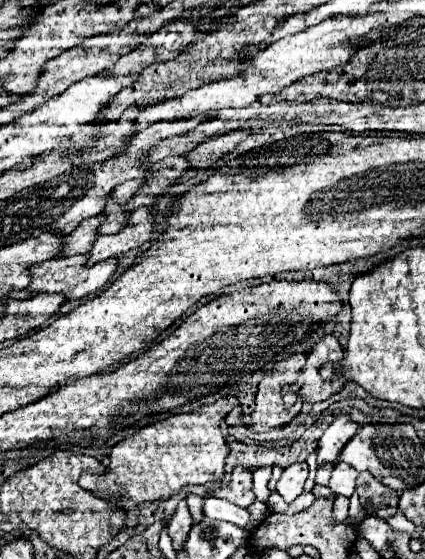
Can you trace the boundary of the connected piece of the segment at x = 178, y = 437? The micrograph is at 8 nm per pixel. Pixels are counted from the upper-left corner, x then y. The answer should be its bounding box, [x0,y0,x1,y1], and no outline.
[78,398,234,502]

